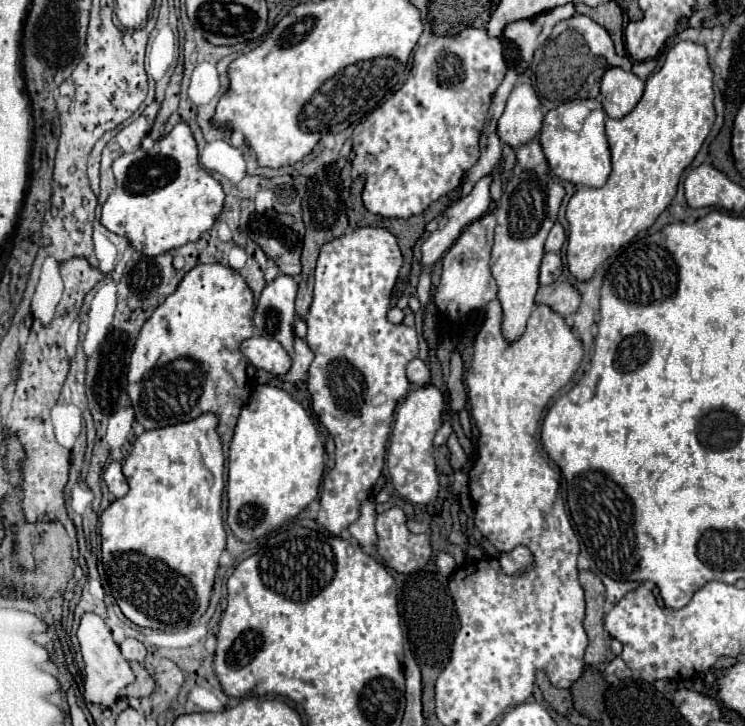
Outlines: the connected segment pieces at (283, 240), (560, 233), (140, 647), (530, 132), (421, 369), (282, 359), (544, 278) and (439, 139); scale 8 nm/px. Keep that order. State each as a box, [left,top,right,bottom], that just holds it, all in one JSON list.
[[249,209,305,275],[545,223,567,251],[121,639,145,663],[497,83,543,147],[407,357,431,387],[241,335,291,375],[539,253,563,285],[353,27,507,217]]

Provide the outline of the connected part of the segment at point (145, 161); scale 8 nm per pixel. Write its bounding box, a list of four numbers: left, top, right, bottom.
[101,121,223,257]

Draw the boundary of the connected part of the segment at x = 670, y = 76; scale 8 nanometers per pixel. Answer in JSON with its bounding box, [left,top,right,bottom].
[567,41,715,279]

